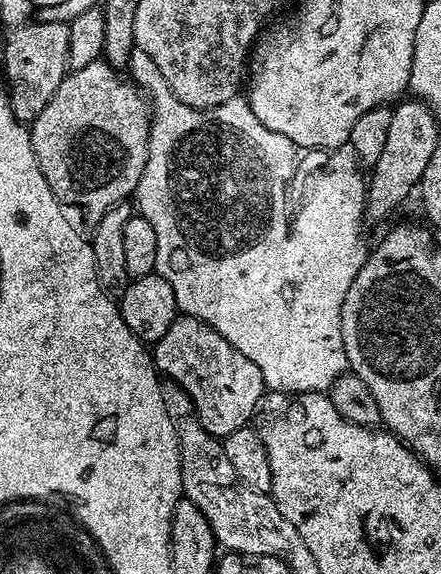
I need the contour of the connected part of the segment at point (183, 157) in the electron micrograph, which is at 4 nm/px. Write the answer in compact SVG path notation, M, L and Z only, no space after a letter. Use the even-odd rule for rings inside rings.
M133 48L130 59L126 66L127 72L130 74L131 80L135 82L137 86L142 87L143 92L146 94L147 100L150 102L150 120L152 126L150 127L150 135L148 136L148 158L146 159L146 167L142 171L142 179L138 179L138 187L134 194L134 205L138 210L139 216L146 219L146 223L151 223L154 227L154 235L158 239L158 259L156 260L156 272L160 274L162 279L166 279L166 283L170 283L170 287L174 290L174 299L176 300L176 308L183 316L196 317L202 323L214 326L218 332L222 335L222 339L226 339L226 343L230 343L238 351L242 351L242 355L246 355L246 359L250 359L254 363L254 367L258 367L258 371L262 371L262 379L264 380L265 386L271 387L271 390L276 393L323 393L331 386L332 382L340 376L341 373L348 369L348 356L344 350L344 344L342 343L342 331L340 330L340 308L342 303L346 299L346 291L350 291L350 283L354 283L354 279L358 275L358 271L362 271L362 267L366 263L370 252L369 242L364 242L364 237L360 234L360 228L366 225L366 218L364 215L364 203L366 200L366 173L360 164L358 155L354 151L352 145L339 145L337 149L331 150L327 154L328 162L324 165L324 170L321 173L316 173L310 177L310 182L313 185L313 191L310 194L310 201L303 207L299 217L288 217L286 215L286 207L280 207L282 205L282 181L272 181L272 177L268 177L268 170L264 165L264 147L268 147L268 142L278 142L282 138L274 137L274 131L270 131L262 123L258 123L258 115L254 115L254 111L250 107L247 96L237 95L226 99L226 103L216 105L212 109L195 109L190 107L186 103L182 103L174 95L174 91L170 91L170 87L166 83L166 79L162 79L162 75L158 71L158 67L154 67L154 59L150 59L150 55L146 55L146 51L142 51L138 48Z

